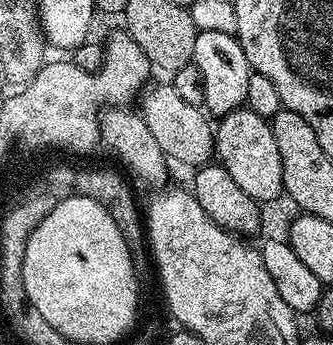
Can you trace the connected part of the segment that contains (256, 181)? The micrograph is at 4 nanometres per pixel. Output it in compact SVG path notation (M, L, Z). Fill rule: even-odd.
M245 107L232 111L217 122L214 130L214 151L217 164L222 165L224 171L228 171L228 175L232 175L232 179L238 184L240 191L244 191L244 195L248 195L259 203L274 201L278 196L280 198L283 196L284 163L280 163L280 151L276 147L276 135L272 135L272 127L267 118L256 115L256 111Z

